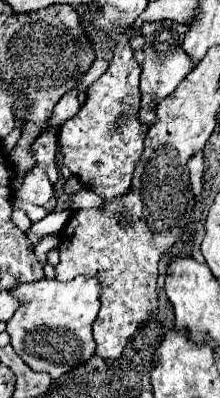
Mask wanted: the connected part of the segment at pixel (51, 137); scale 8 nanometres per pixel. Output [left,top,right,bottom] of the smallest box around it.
[31,128,59,184]

